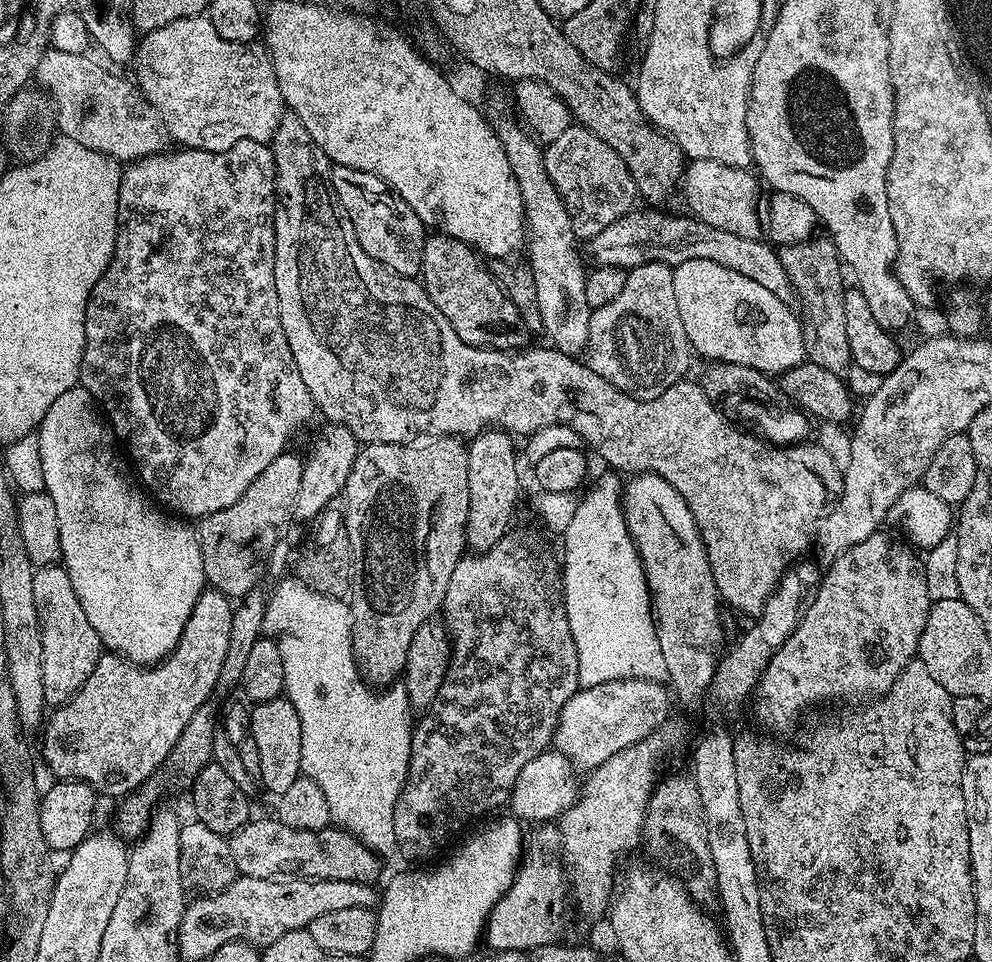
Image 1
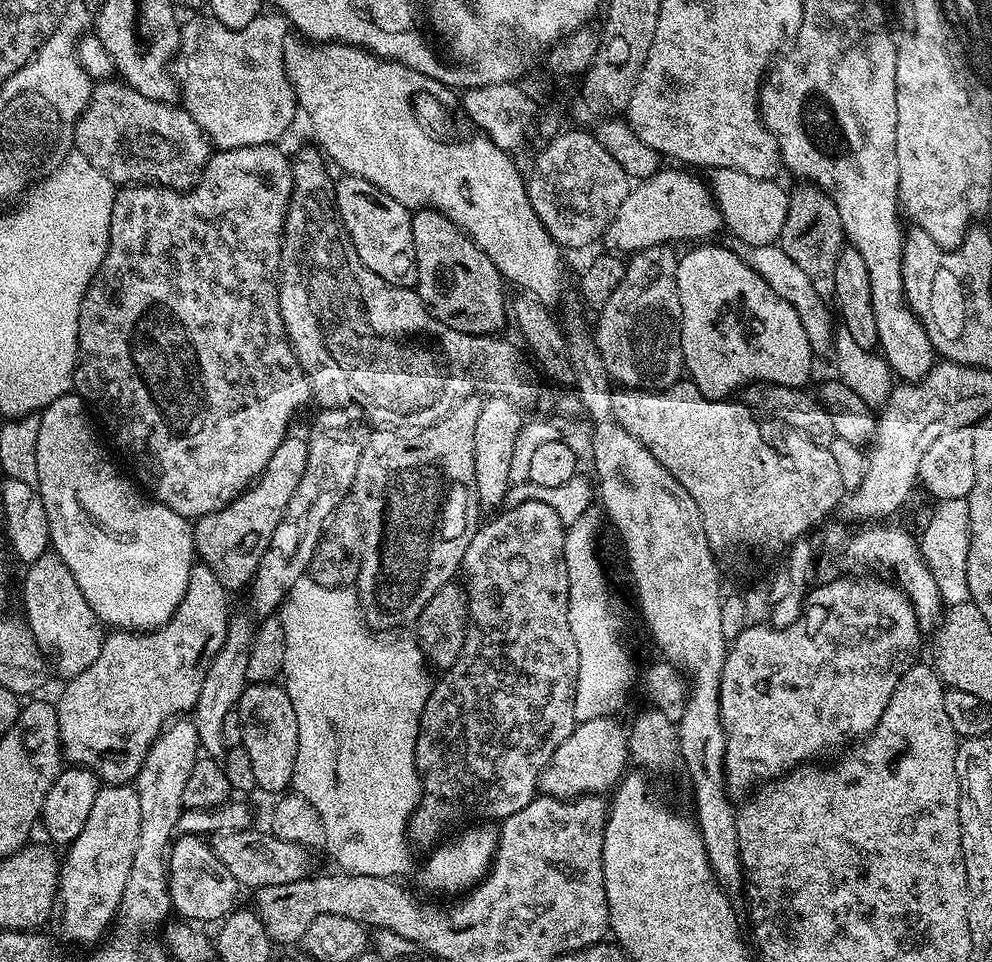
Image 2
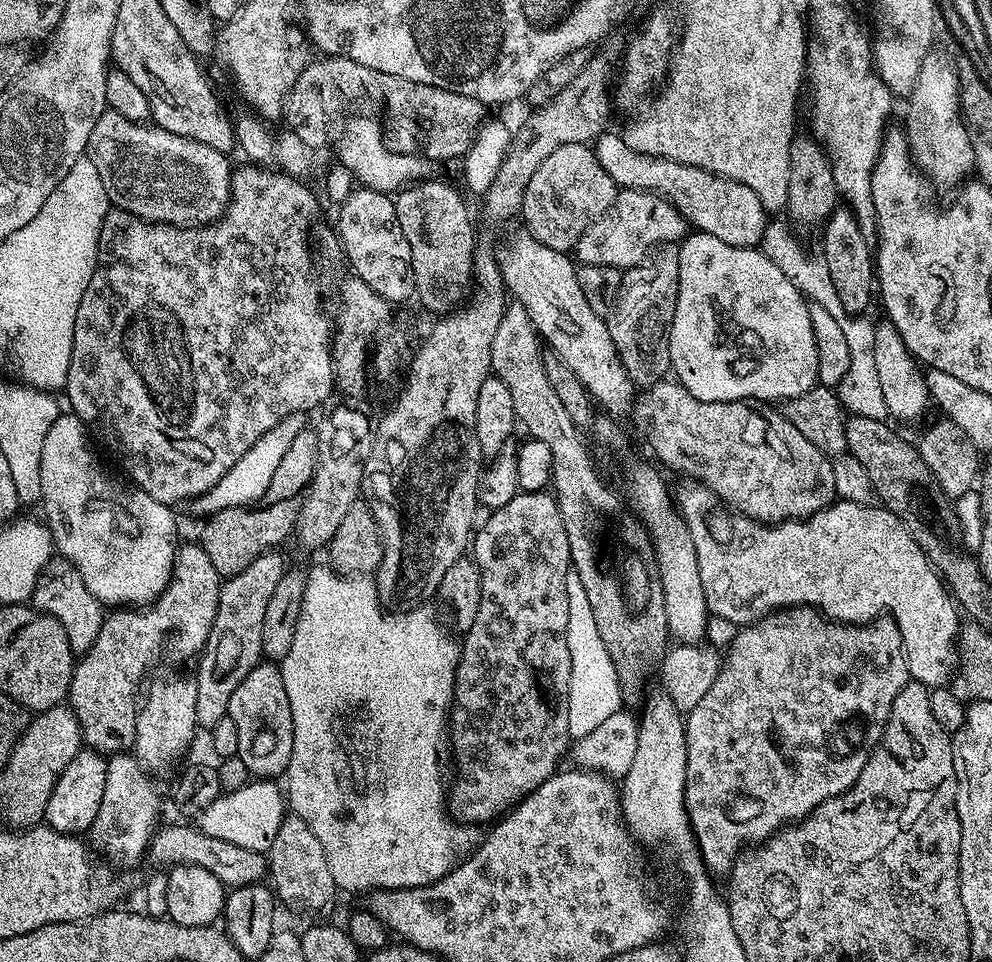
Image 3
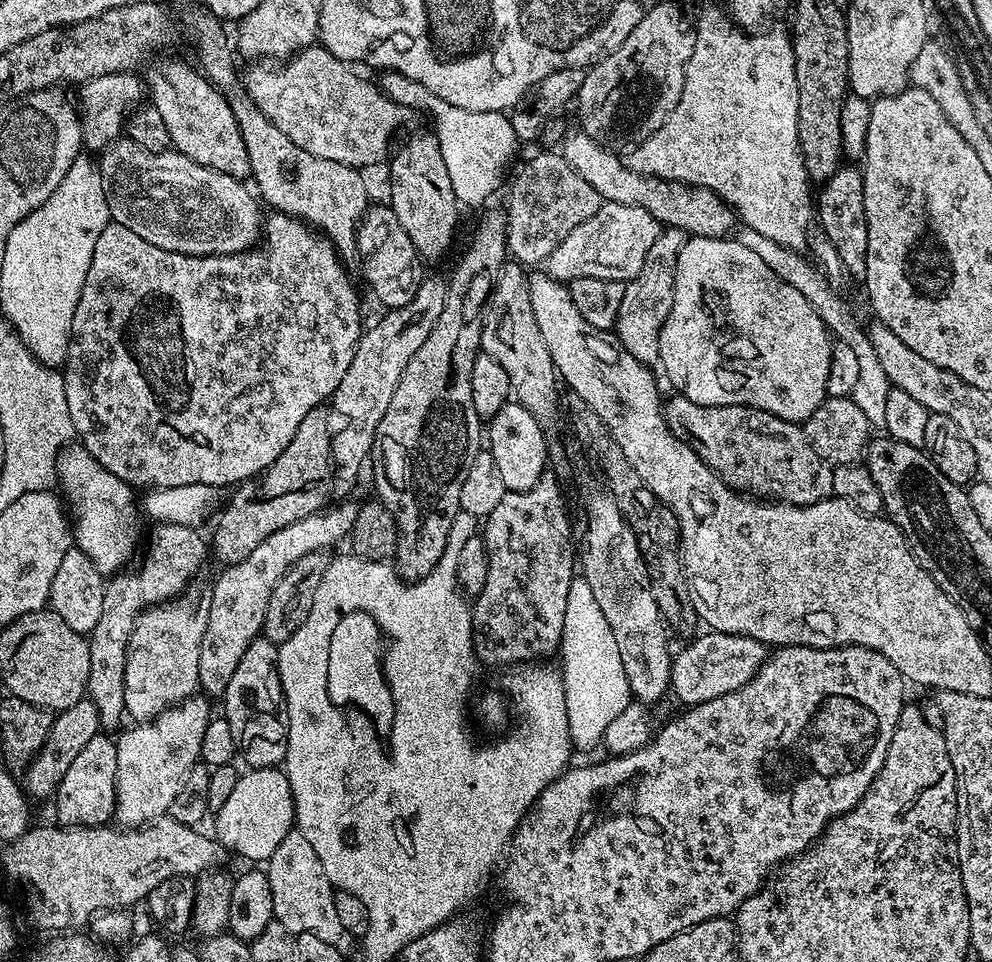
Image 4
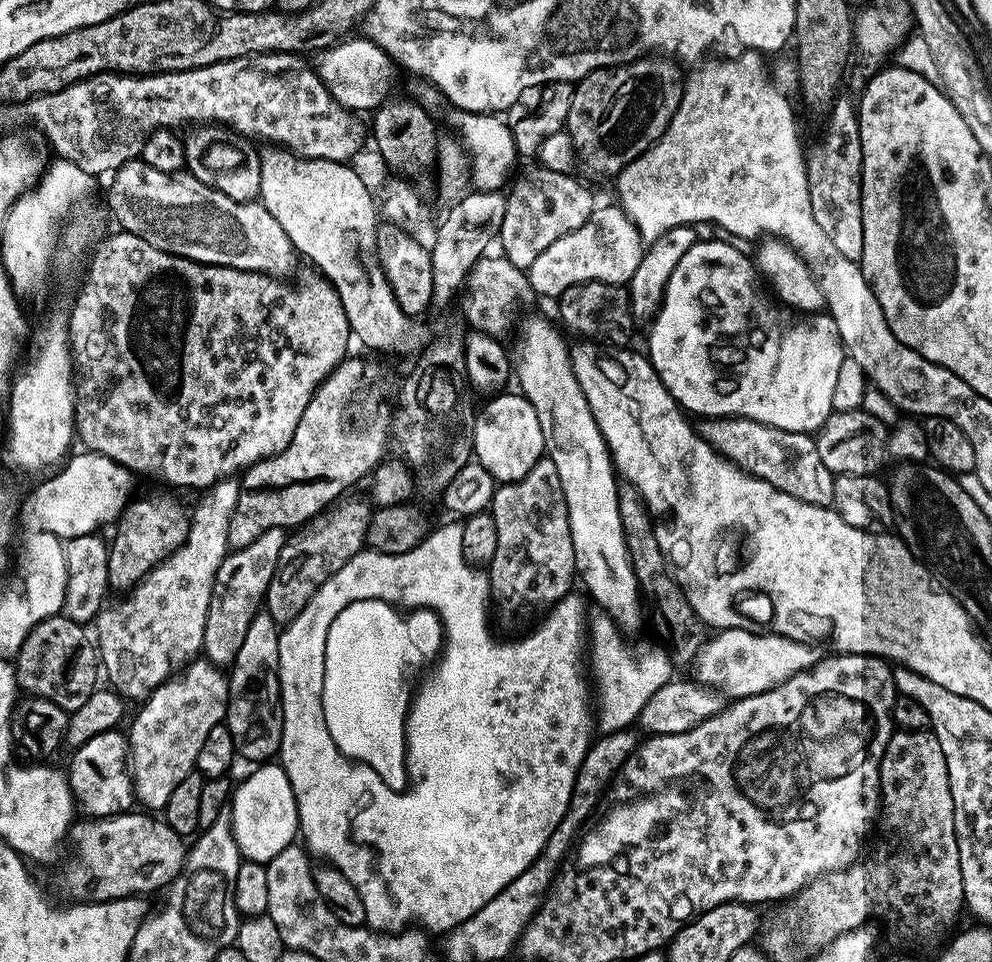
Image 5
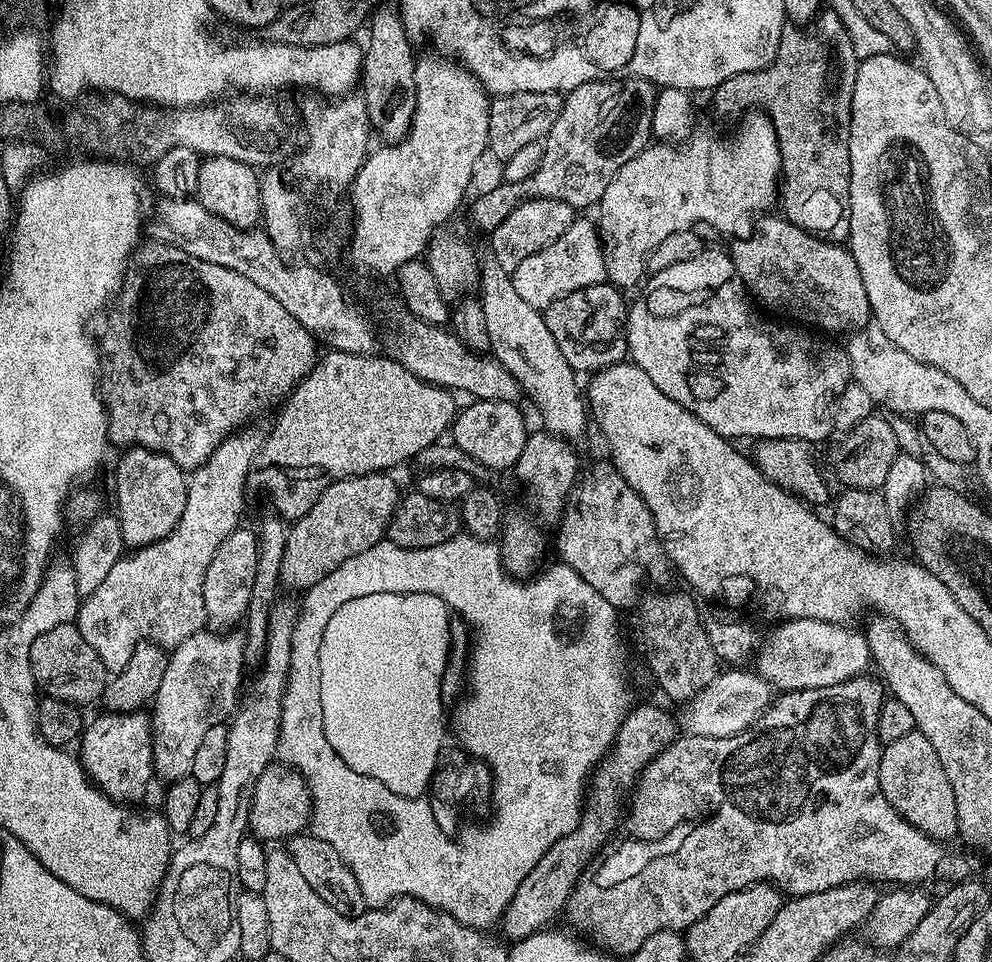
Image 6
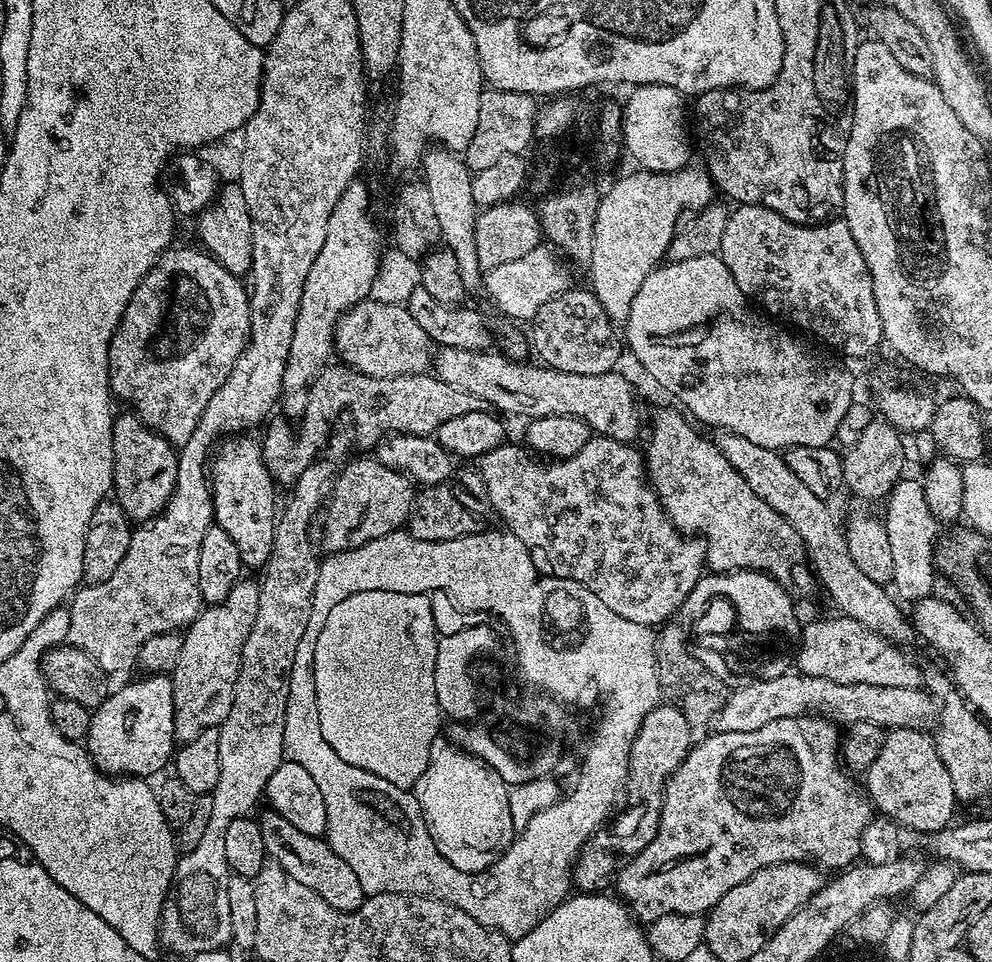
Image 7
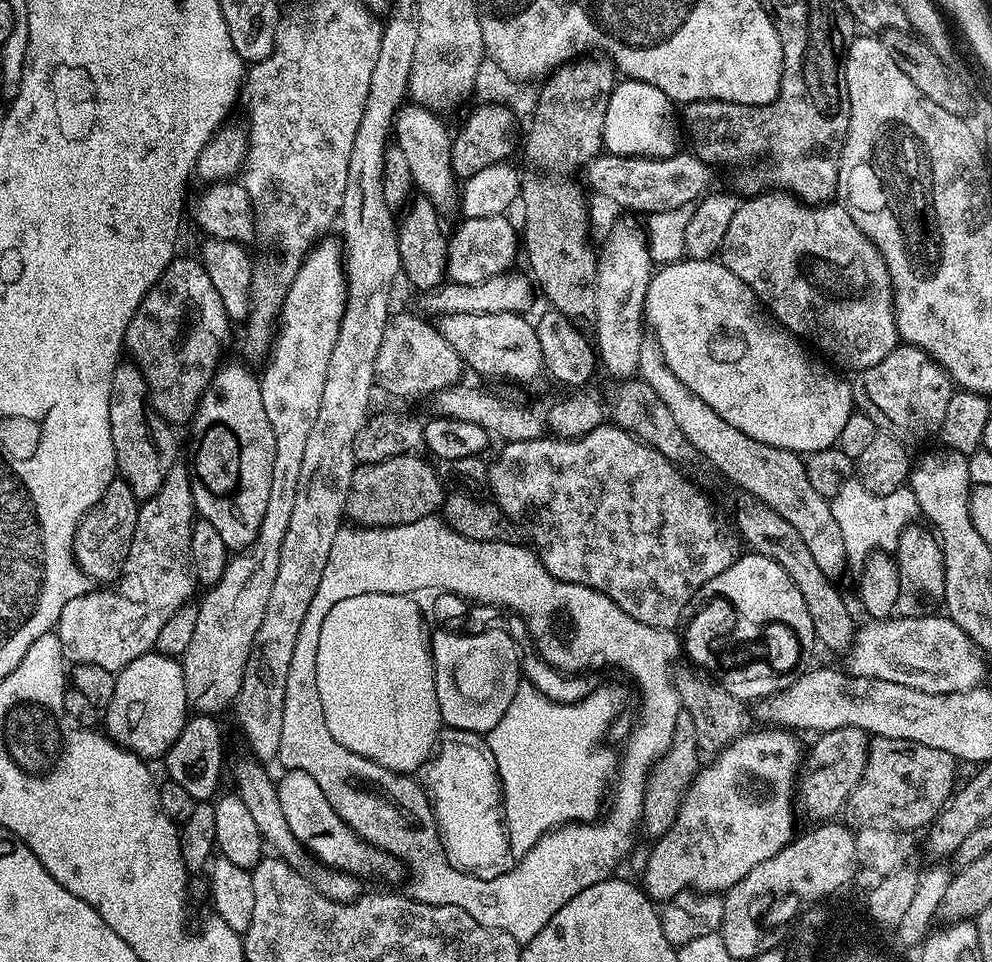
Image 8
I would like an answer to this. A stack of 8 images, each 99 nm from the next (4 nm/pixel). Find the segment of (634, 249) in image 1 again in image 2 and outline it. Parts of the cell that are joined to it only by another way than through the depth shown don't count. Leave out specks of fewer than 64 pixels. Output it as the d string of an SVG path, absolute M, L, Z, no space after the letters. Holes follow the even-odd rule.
M737 243L734 251L790 306L794 306L794 314L798 314L798 322L802 322L802 330L806 330L806 338L810 342L810 350L813 357L831 357L834 352L834 335L832 336L832 320L834 324L834 314L830 309L830 304L825 297L814 290L810 278L806 278L805 272L792 261L786 253L781 250L779 243L767 244L766 246L750 246L749 244Z

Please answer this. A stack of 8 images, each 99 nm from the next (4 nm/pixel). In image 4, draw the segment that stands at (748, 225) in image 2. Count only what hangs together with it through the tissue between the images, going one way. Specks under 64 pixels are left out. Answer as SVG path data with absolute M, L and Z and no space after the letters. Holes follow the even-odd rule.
M594 138L564 140L562 155L573 170L581 175L598 192L604 202L618 202L626 206L646 208L661 225L680 228L689 237L724 238L733 231L738 217L731 206L718 193L708 188L695 188L692 184L679 184L676 180L659 180L653 176L638 174L629 168L615 151L604 147ZM732 223L734 224L732 226ZM729 231L729 232L728 232Z

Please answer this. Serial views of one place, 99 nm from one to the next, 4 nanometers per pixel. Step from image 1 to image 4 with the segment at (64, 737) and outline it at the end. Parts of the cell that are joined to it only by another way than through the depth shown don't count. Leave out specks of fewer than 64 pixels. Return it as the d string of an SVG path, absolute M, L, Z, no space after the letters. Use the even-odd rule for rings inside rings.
M157 523L154 528L156 529L153 530L152 537L150 537L150 532L146 540L146 547L143 549L143 552L145 551L144 561L133 572L121 570L105 583L102 594L102 618L98 618L98 626L94 626L88 640L90 646L90 678L88 679L86 696L87 699L94 702L94 706L98 710L100 727L104 730L112 730L108 728L116 727L119 729L121 727L120 719L125 719L126 716L124 711L124 663L128 653L128 639L134 630L136 619L147 608L154 608L157 604L165 604L168 600L177 599L191 585L188 583L199 574L204 559L210 556L209 545L206 543L205 537L203 540L199 536L200 532L197 529L163 523Z

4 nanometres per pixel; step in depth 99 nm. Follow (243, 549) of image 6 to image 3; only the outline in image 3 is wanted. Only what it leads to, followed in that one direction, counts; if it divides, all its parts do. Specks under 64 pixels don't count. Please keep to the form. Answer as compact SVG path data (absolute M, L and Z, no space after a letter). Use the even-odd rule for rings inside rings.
M279 551L263 552L261 556L254 558L254 562L250 562L250 566L246 566L246 570L227 577L220 585L218 610L214 614L214 622L210 626L210 634L206 638L204 649L198 653L200 665L197 666L196 672L194 671L196 689L198 690L196 723L201 729L211 730L214 726L218 726L218 722L222 722L222 718L228 715L230 697L234 694L234 690L238 690L242 678L246 678L246 674L250 674L250 670L254 670L254 666L261 663L264 656L262 621L266 618L266 602L270 602L270 598L274 595L274 589L277 588L278 582L284 577L286 571L283 558L276 552Z

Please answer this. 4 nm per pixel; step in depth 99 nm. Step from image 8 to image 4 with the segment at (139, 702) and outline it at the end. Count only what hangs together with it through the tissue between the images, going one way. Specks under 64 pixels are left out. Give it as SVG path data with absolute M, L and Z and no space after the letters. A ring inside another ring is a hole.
M108 734L90 738L74 762L70 762L66 775L55 790L56 816L60 819L57 821L66 828L99 828L107 825L116 815L117 778L118 750L115 739Z

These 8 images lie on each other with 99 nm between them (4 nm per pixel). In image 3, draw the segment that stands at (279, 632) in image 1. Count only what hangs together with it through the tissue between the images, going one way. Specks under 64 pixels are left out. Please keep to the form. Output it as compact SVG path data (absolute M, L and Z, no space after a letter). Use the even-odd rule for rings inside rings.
M321 562L317 568L307 569L308 581L306 582L306 590L302 594L302 608L298 614L298 626L294 630L294 642L290 645L290 654L286 654L286 658L279 661L278 667L282 674L282 682L286 690L286 698L290 698L290 710L294 718L294 750L290 754L290 777L292 776L292 796L290 792L290 808L295 816L302 818L302 822L306 822L306 826L310 826L310 830L314 830L314 834L318 838L318 842L322 842L326 859L330 864L330 870L333 871L334 882L337 889L348 892L356 891L361 894L367 894L378 888L421 888L427 884L438 882L444 877L444 871L440 869L440 820L441 807L446 803L446 780L444 784L444 768L440 765L440 743L443 745L446 740L446 729L440 725L440 704L446 707L452 707L452 691L456 685L456 663L460 660L460 648L452 641L452 636L446 629L440 628L440 624L427 612L427 607L412 608L408 612L399 610L386 610L384 605L380 603L378 594L376 593L376 582L371 575L367 576L342 576L335 572L327 563Z

